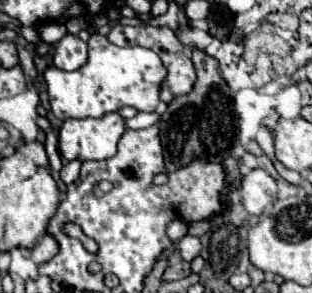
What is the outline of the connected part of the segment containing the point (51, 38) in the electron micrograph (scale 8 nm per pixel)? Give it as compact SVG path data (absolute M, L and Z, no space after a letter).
M42 23L36 26L40 33L40 38L47 44L54 44L67 33L65 25L63 23Z

